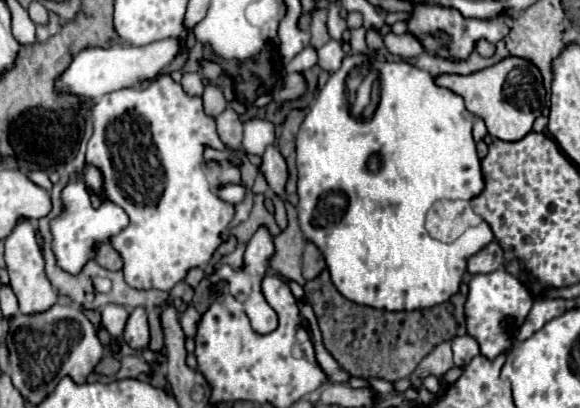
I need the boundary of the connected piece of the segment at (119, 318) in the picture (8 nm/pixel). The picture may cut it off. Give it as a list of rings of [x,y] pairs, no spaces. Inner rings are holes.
[[[107,304],[107,306],[101,310],[101,322],[103,322],[103,326],[107,328],[107,332],[109,332],[113,338],[117,338],[117,336],[123,334],[127,316],[129,316],[129,312],[127,312],[123,306],[115,306],[115,304]]]

